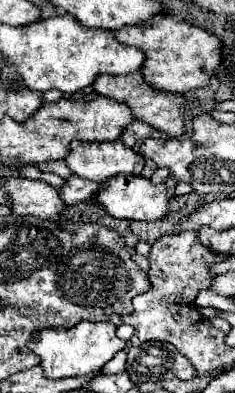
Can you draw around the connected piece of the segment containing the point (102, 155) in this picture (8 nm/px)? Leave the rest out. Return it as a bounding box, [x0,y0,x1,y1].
[66,140,144,182]

